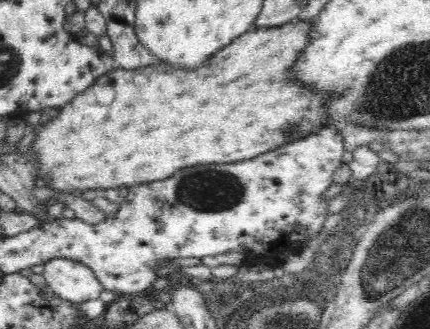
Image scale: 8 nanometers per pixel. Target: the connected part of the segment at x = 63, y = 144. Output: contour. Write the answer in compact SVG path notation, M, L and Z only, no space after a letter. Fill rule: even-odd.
M291 21L282 26L272 28L253 28L252 30L236 37L227 47L221 48L213 54L203 65L197 69L186 69L176 67L172 63L158 61L147 67L133 69L122 69L116 67L110 72L100 76L93 82L86 91L75 96L75 99L60 108L60 114L53 120L44 125L40 122L35 127L36 139L32 144L35 152L35 160L38 162L38 186L46 186L48 181L49 188L56 192L65 193L74 191L78 195L84 194L88 190L97 190L103 193L107 188L132 187L140 184L148 184L153 181L165 180L179 172L182 168L194 166L194 164L231 164L248 160L255 156L260 156L264 152L271 151L273 148L296 142L306 138L308 134L315 133L324 125L328 126L328 114L322 112L322 102L326 96L316 96L310 88L300 88L292 80L292 64L301 55L305 46L309 43L309 32L313 29L313 21Z

